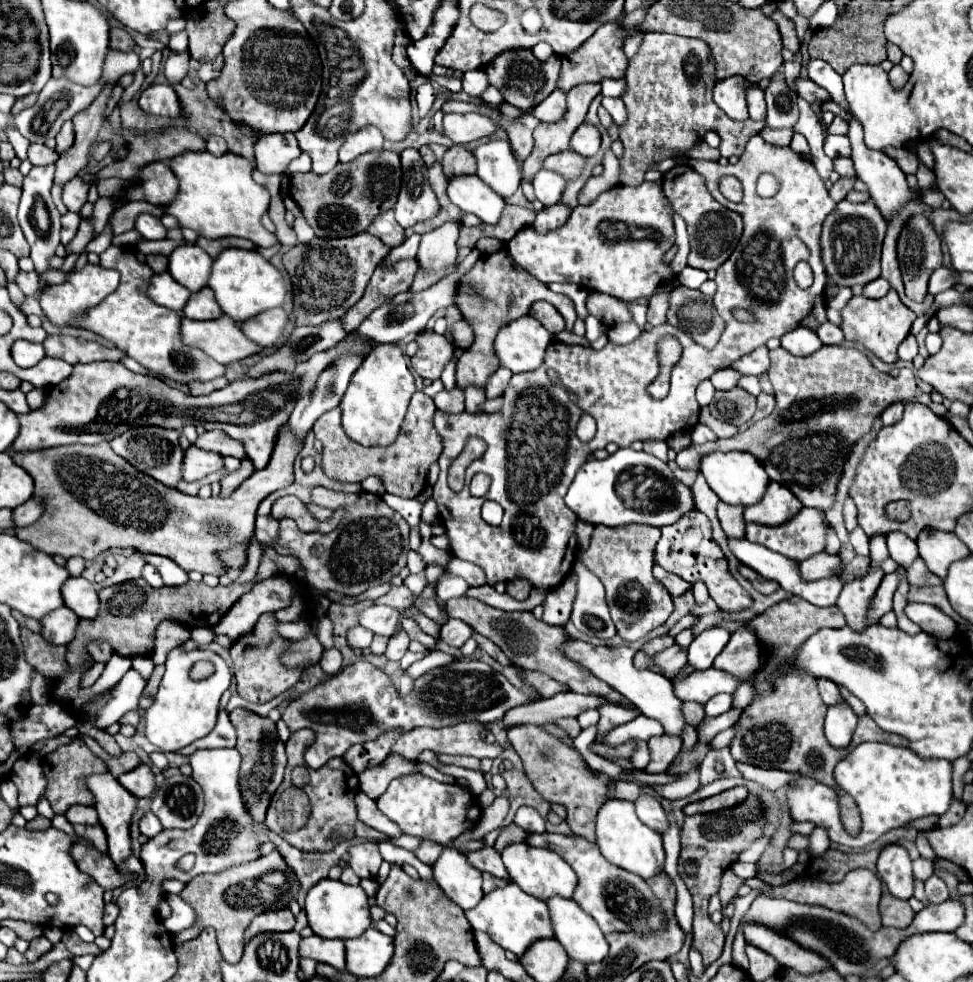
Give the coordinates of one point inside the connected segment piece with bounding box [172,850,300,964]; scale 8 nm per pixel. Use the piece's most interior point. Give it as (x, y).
(227, 902)

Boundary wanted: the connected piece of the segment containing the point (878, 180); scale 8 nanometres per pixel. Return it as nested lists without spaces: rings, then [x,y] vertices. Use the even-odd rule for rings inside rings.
[[[852,118],[850,122],[850,132],[848,132],[848,138],[850,138],[850,144],[852,144],[852,162],[854,162],[854,170],[858,174],[858,178],[868,186],[868,192],[870,192],[870,198],[874,200],[874,204],[878,206],[878,210],[882,212],[884,220],[892,220],[894,216],[900,214],[900,210],[912,200],[912,194],[910,194],[910,186],[906,182],[906,176],[904,172],[898,168],[898,164],[888,158],[884,152],[880,150],[870,150],[864,146],[864,134],[862,134],[862,126]]]

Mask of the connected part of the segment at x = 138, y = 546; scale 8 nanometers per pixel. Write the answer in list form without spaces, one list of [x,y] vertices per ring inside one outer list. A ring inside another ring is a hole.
[[[282,426],[282,428],[280,428],[280,434],[278,434],[278,440],[276,440],[276,446],[274,446],[274,452],[272,452],[272,458],[270,458],[270,462],[268,462],[268,466],[266,466],[264,470],[256,470],[256,472],[254,472],[248,480],[244,480],[230,496],[226,496],[226,498],[222,498],[222,496],[210,496],[210,498],[206,498],[206,500],[200,498],[200,496],[182,494],[180,490],[168,488],[168,486],[164,486],[164,484],[160,484],[158,480],[154,480],[152,476],[148,476],[148,474],[144,474],[144,472],[138,472],[132,464],[128,464],[122,456],[118,456],[118,454],[110,448],[108,442],[102,442],[102,444],[96,444],[96,446],[68,444],[68,446],[54,446],[54,448],[38,450],[38,452],[12,452],[12,448],[10,448],[12,460],[14,460],[16,464],[20,464],[20,466],[34,478],[34,482],[36,482],[34,496],[44,498],[44,500],[46,500],[46,506],[48,506],[48,508],[44,510],[44,514],[40,516],[38,522],[34,522],[34,524],[28,526],[28,528],[16,528],[16,536],[18,536],[20,540],[24,540],[24,542],[30,542],[32,546],[36,546],[38,550],[42,550],[42,552],[46,552],[46,554],[50,554],[50,556],[60,554],[60,556],[64,556],[64,558],[82,556],[84,560],[94,560],[98,554],[102,554],[102,552],[108,550],[108,548],[134,548],[134,550],[140,550],[140,552],[150,552],[150,554],[166,556],[166,558],[174,560],[174,562],[176,562],[182,570],[186,570],[186,572],[196,570],[196,572],[200,572],[200,574],[214,574],[214,576],[220,578],[220,576],[224,574],[224,564],[222,564],[222,560],[218,558],[218,554],[224,552],[224,550],[230,550],[230,548],[234,548],[234,546],[244,546],[244,548],[248,548],[248,544],[250,544],[250,540],[252,540],[252,536],[254,536],[254,518],[256,518],[256,510],[258,510],[260,502],[262,502],[268,494],[272,494],[272,492],[276,492],[276,490],[282,490],[282,488],[290,486],[290,484],[294,482],[292,464],[294,464],[294,456],[300,452],[300,448],[302,448],[302,444],[298,444],[298,442],[292,438],[292,434],[288,432],[288,428]]]

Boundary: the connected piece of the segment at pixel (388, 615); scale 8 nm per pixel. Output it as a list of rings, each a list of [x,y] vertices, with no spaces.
[[[372,604],[358,612],[358,624],[378,636],[392,638],[400,622],[400,612],[387,605]]]

